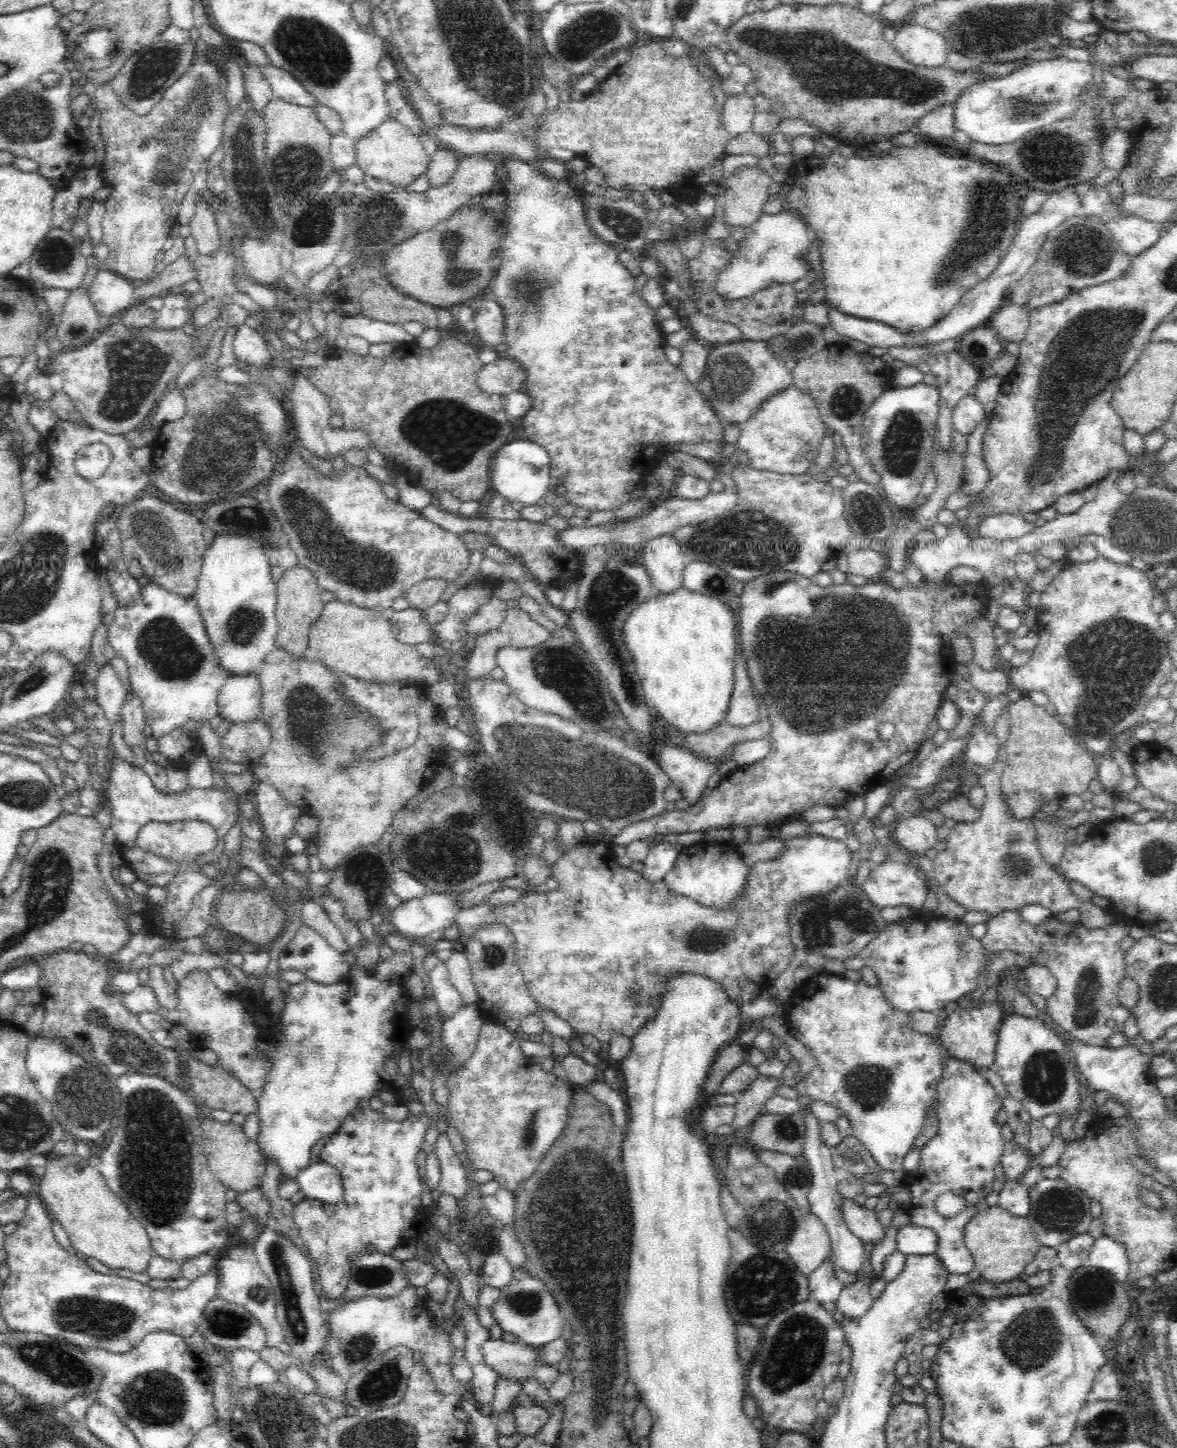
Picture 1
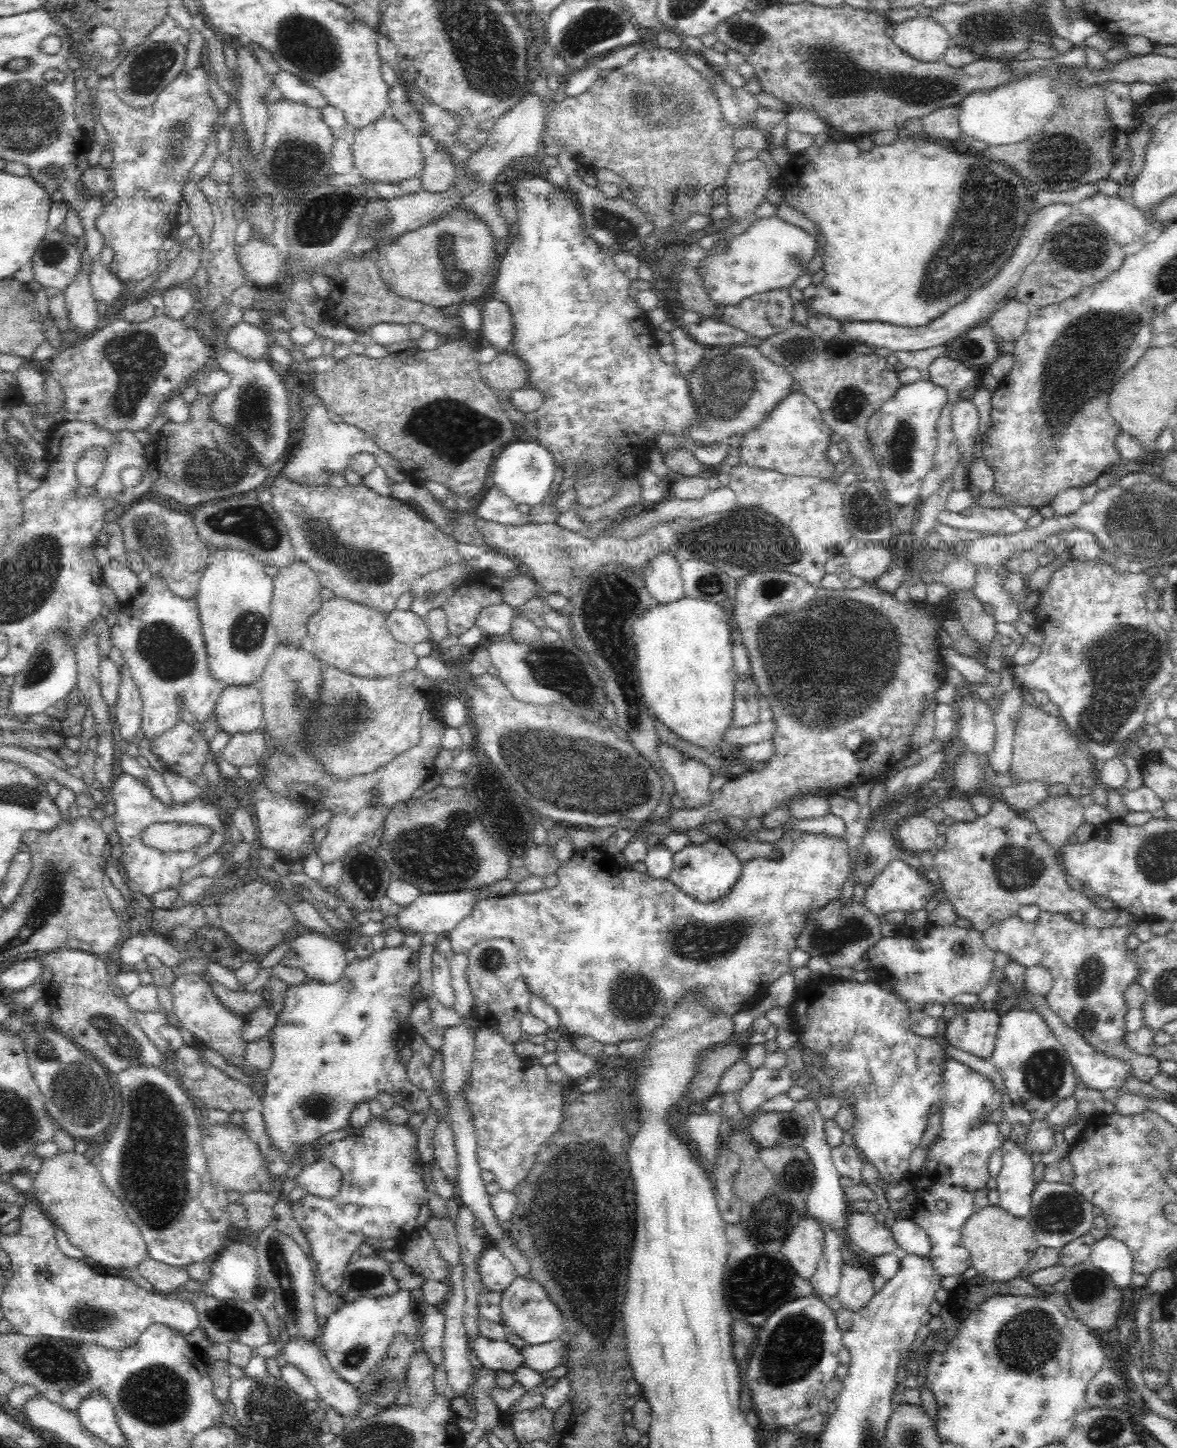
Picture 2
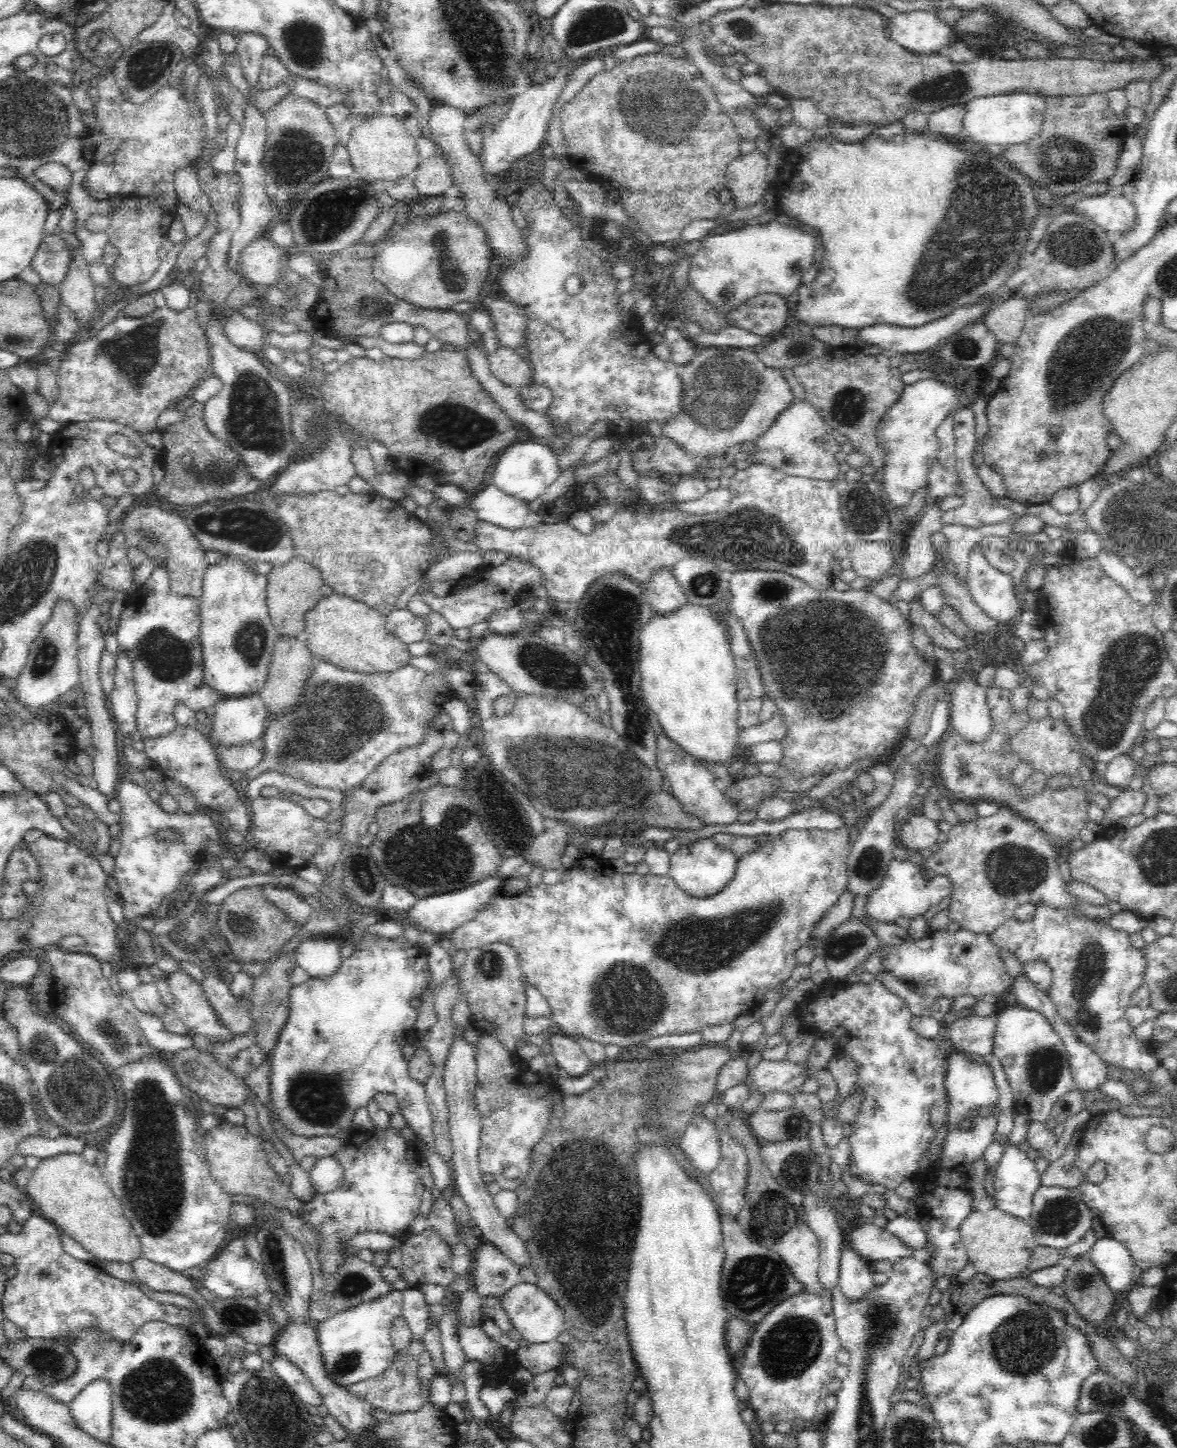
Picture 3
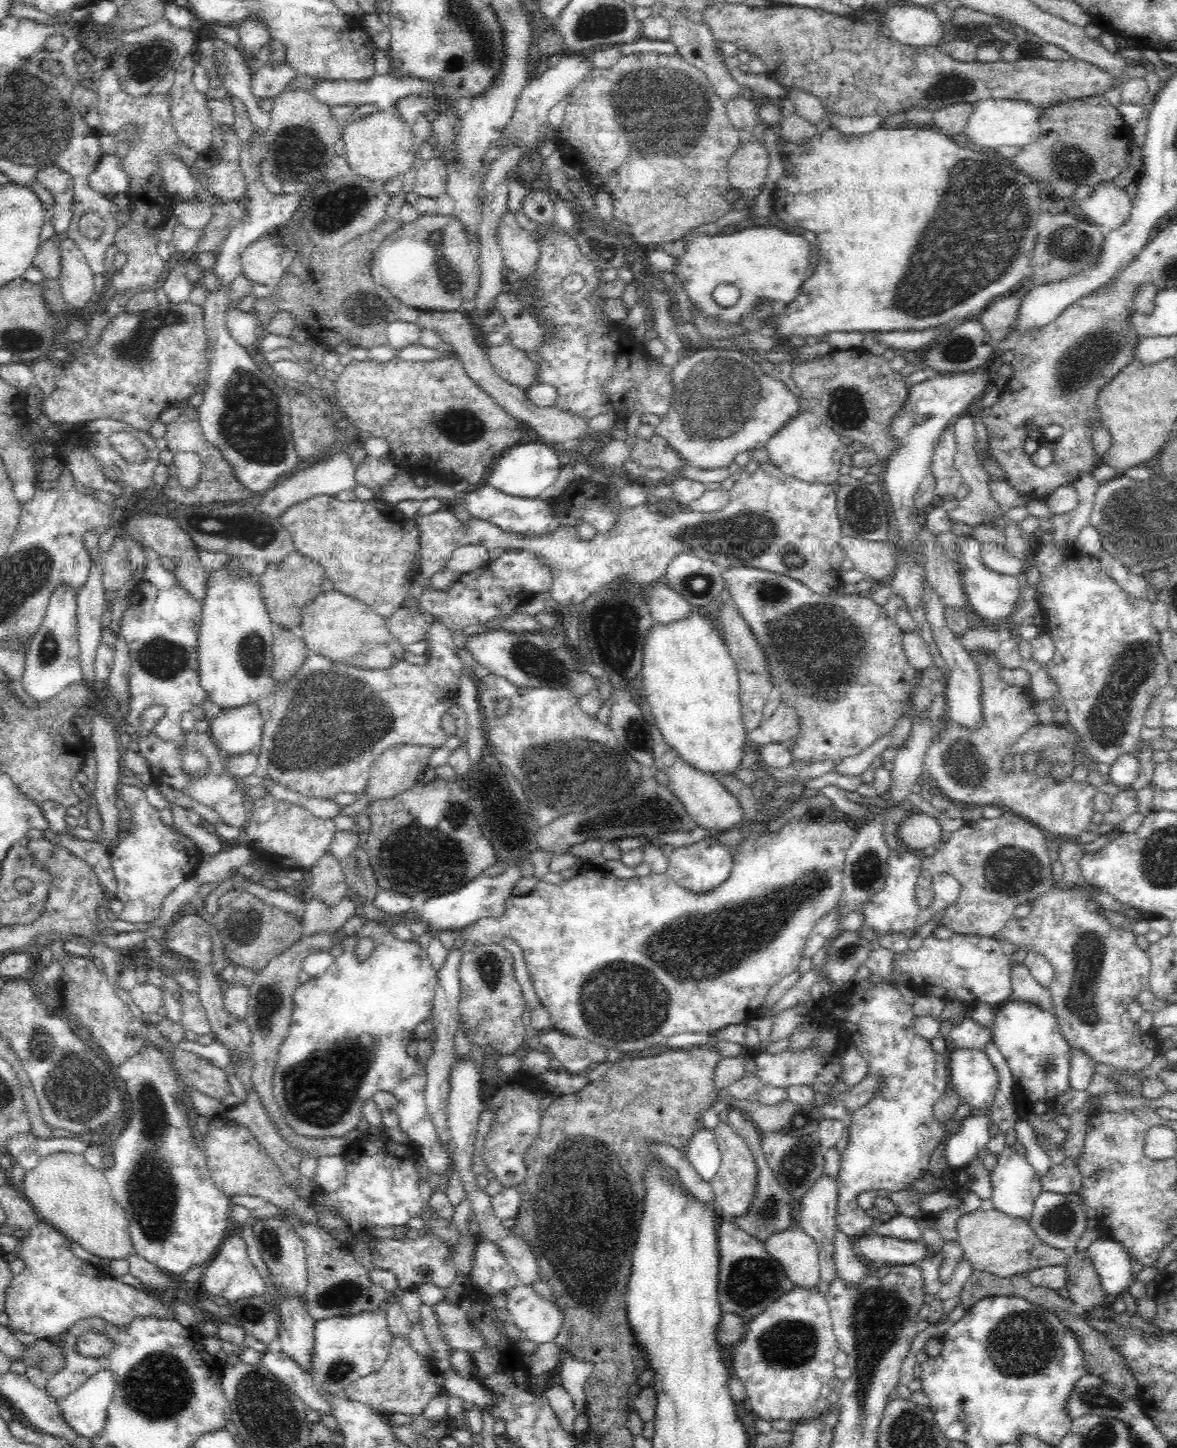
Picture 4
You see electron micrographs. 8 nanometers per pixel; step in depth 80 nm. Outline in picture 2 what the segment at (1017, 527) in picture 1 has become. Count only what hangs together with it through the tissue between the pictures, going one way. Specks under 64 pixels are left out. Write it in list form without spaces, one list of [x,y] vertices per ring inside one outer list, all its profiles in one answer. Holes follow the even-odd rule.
[[[972,507],[970,516],[961,513],[942,512],[939,516],[939,524],[950,526],[956,530],[978,532],[982,535],[1008,536],[1018,534],[1028,528],[1027,521],[1004,507],[1001,509],[982,509]]]

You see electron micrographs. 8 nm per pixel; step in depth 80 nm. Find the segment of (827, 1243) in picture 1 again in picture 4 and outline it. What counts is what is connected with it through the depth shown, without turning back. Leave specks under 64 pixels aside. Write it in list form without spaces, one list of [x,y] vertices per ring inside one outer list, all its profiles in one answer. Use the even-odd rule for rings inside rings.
[[[795,1224],[766,1240],[768,1251],[798,1287],[812,1290],[819,1283],[819,1251],[816,1241]]]

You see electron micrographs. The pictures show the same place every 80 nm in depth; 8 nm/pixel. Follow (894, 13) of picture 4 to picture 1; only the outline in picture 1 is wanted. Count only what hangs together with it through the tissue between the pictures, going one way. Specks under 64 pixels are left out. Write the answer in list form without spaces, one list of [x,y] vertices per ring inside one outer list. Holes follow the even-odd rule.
[[[904,23],[897,27],[892,45],[904,61],[926,68],[944,67],[950,51],[944,37],[936,31]]]

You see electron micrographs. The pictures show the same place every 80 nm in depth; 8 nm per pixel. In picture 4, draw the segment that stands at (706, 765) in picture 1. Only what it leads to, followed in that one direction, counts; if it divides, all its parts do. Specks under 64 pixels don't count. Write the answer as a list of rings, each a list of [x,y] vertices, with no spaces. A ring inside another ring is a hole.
[[[651,726],[651,728],[654,767],[668,776],[669,784],[667,787],[680,800],[684,810],[696,821],[697,826],[715,830],[714,834],[716,834],[729,831],[732,826],[741,823],[742,807],[740,807],[738,799],[724,788],[721,780],[710,772],[696,769],[688,765],[686,761],[682,761],[676,751],[666,744],[659,729],[656,726]]]

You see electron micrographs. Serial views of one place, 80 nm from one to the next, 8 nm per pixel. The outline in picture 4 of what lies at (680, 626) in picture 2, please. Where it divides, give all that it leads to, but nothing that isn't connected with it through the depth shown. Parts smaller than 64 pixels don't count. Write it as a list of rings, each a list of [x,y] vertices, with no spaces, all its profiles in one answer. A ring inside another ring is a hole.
[[[661,578],[647,588],[650,589],[650,594],[646,604],[655,624],[650,628],[644,642],[638,685],[640,695],[650,706],[656,728],[662,733],[666,744],[676,751],[682,761],[696,769],[712,773],[719,780],[722,779],[722,774],[734,775],[747,751],[746,729],[741,719],[742,705],[736,664],[728,654],[722,632],[700,610],[692,608],[665,579]]]

